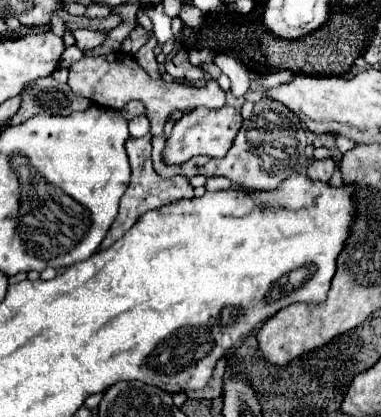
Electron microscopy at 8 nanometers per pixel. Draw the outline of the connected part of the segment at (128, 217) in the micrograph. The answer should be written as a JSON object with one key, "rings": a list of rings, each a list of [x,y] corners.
{"rings":[[[144,135],[140,139],[134,139],[130,137],[126,141],[126,151],[128,151],[128,157],[130,157],[130,167],[132,167],[132,179],[130,179],[130,185],[126,189],[126,193],[122,195],[120,199],[120,211],[118,211],[118,217],[116,221],[112,223],[112,227],[108,229],[108,235],[104,237],[102,241],[102,249],[114,245],[114,241],[118,241],[146,211],[152,211],[152,209],[160,209],[176,199],[192,199],[194,197],[194,189],[190,185],[190,179],[186,175],[176,175],[172,179],[162,179],[154,167],[152,167],[152,159],[150,159],[150,135]]]}

